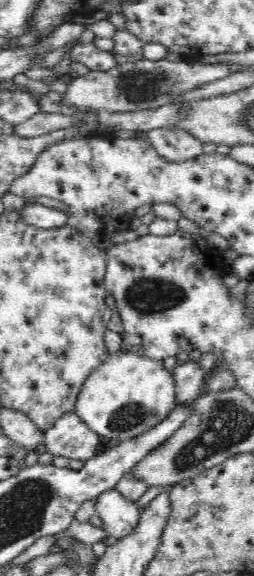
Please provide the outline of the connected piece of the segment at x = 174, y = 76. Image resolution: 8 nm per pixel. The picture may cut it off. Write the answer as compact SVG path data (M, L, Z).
M144 58L135 62L117 63L107 71L91 70L81 77L76 77L62 94L62 102L74 104L79 109L105 108L106 113L156 108L166 104L168 96L172 94L224 78L229 73L227 65L222 63L207 65L201 62L188 63L186 60L173 62L164 58L156 61Z

